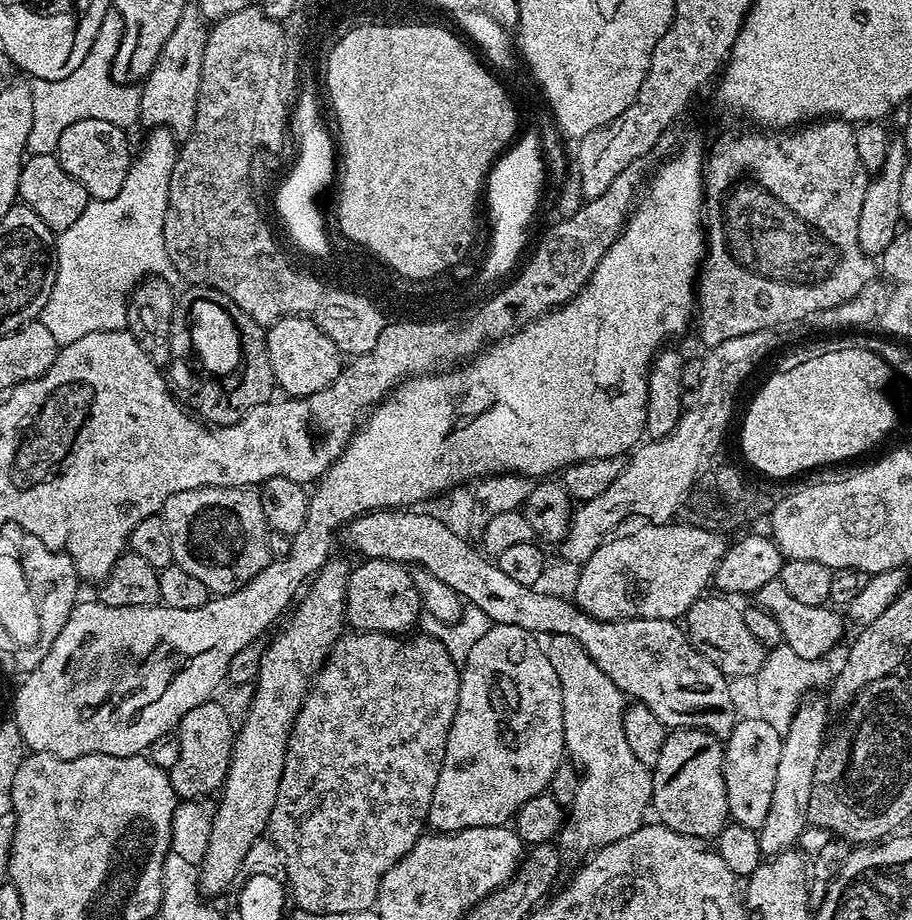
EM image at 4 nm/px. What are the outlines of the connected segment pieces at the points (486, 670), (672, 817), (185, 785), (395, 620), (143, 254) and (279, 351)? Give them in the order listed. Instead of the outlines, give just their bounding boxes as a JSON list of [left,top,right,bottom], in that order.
[[427,624,565,832],[651,729,729,840],[170,698,234,801],[344,560,422,634],[38,128,178,346],[267,315,342,397]]

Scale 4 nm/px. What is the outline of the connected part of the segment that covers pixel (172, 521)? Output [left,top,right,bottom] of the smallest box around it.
[162,487,270,596]

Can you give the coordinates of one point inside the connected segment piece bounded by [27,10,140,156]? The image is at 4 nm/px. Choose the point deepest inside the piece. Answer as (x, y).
(91, 92)

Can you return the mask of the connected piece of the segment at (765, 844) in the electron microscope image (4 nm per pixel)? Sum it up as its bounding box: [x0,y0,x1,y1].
[758,699,830,857]

